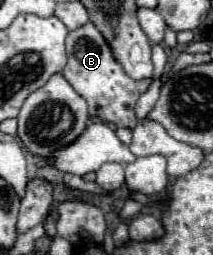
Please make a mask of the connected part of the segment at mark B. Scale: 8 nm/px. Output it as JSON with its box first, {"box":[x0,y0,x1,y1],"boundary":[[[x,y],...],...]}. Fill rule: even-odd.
{"box":[62,22,152,130],"boundary":[[[92,22],[68,32],[66,54],[68,54],[68,64],[64,66],[62,74],[66,76],[66,80],[70,80],[70,84],[74,84],[74,90],[88,102],[90,116],[114,126],[134,130],[138,122],[134,116],[136,100],[150,88],[152,80],[150,78],[132,80],[130,76],[126,76],[110,44],[104,40],[102,32]]]}

